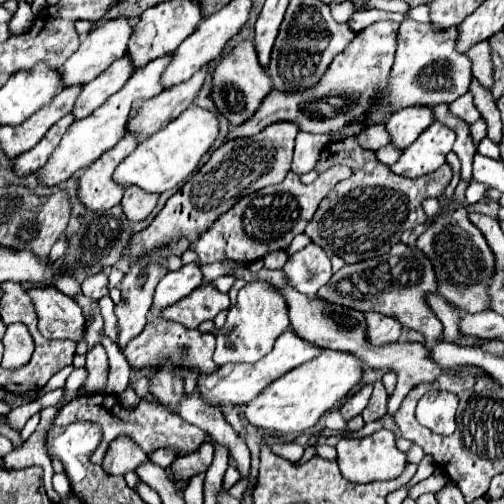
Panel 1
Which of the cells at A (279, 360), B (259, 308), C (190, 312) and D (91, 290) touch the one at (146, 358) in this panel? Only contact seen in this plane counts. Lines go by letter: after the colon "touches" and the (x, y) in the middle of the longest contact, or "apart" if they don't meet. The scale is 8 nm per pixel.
A: touches (209, 373)
B: touches (213, 352)
C: touches (178, 322)
D: apart

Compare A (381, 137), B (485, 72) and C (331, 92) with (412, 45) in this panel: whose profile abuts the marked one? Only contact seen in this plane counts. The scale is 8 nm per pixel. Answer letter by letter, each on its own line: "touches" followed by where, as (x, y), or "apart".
A: touches (375, 124)
B: touches (471, 65)
C: touches (388, 75)

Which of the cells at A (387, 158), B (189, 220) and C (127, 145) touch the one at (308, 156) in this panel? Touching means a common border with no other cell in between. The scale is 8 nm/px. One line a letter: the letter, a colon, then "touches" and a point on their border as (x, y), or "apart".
A: apart
B: touches (293, 150)
C: apart

